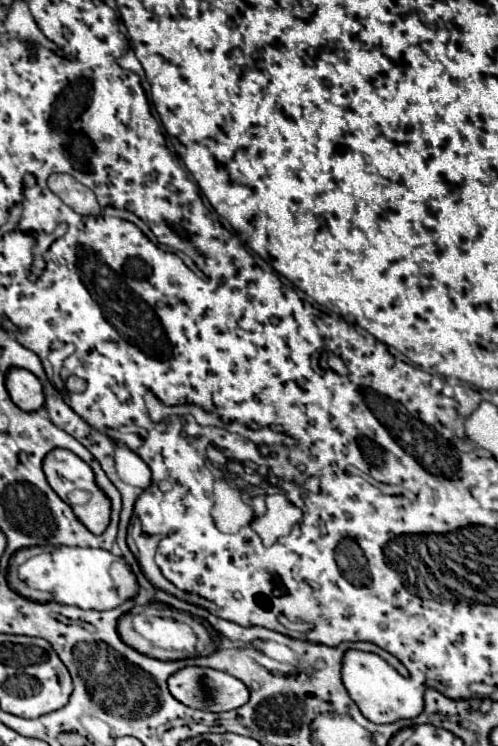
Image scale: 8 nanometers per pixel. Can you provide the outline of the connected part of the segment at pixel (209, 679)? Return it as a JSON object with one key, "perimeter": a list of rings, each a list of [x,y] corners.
{"perimeter":[[[183,667],[167,679],[167,687],[169,687],[169,693],[179,703],[183,703],[191,709],[229,711],[229,709],[241,707],[249,699],[249,691],[239,679],[235,679],[223,671],[215,671],[215,669],[207,669],[207,667]]]}

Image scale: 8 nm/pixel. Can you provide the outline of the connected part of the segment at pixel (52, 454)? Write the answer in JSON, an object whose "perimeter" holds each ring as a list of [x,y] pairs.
{"perimeter":[[[51,449],[43,459],[43,473],[45,473],[51,489],[73,509],[75,517],[93,535],[101,535],[107,529],[109,515],[111,515],[111,503],[105,497],[105,493],[99,487],[95,487],[95,475],[93,475],[91,467],[87,463],[83,463],[83,459],[79,459],[75,453],[67,451],[67,449]]]}

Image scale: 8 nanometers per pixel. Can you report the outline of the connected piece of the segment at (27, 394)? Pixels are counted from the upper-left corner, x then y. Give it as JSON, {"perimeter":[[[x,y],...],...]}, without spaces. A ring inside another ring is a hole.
{"perimeter":[[[9,369],[5,375],[5,389],[13,403],[23,411],[39,411],[39,407],[43,407],[43,385],[27,369]]]}

